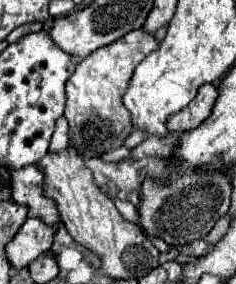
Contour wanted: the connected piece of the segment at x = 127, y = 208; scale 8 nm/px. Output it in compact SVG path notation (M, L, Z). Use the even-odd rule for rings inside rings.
M114 197L112 201L114 201L114 205L120 209L120 213L122 213L128 221L136 221L136 207L134 207L130 201L124 201L124 199L118 199L118 197Z

